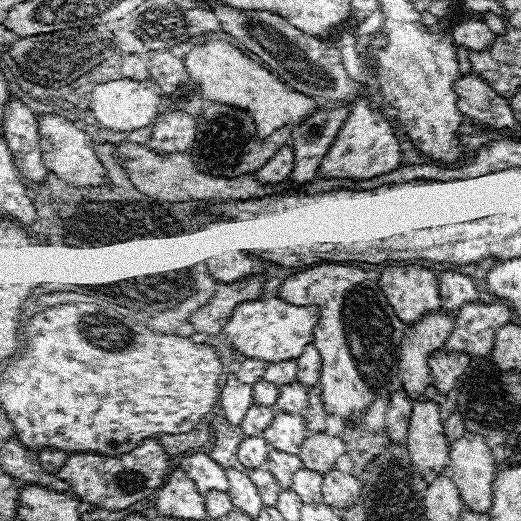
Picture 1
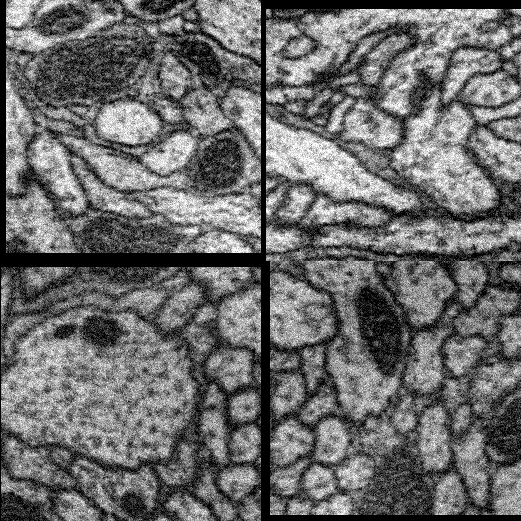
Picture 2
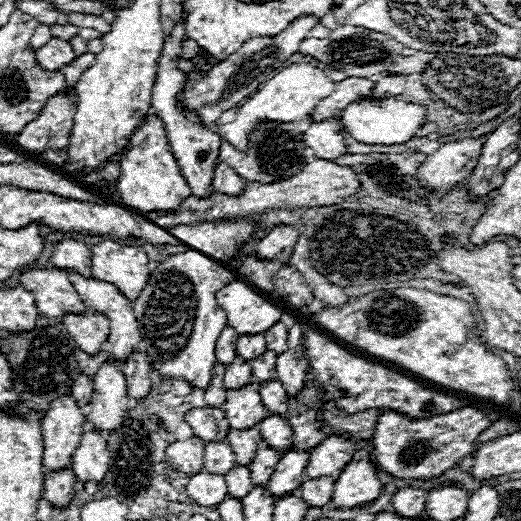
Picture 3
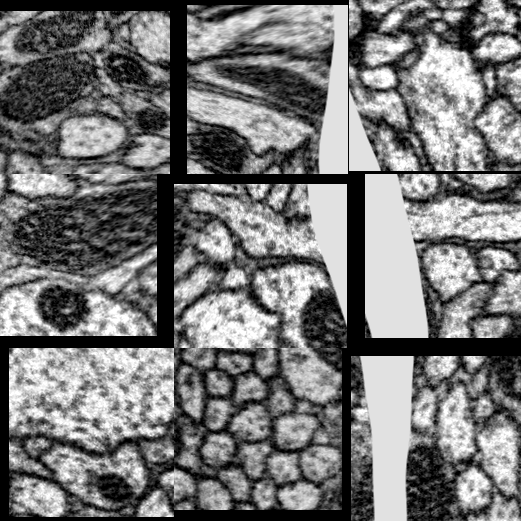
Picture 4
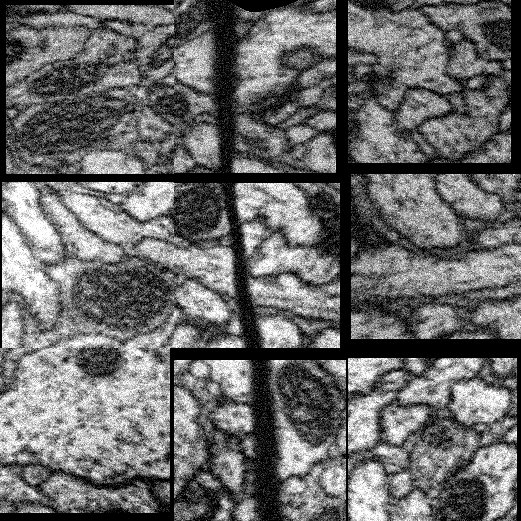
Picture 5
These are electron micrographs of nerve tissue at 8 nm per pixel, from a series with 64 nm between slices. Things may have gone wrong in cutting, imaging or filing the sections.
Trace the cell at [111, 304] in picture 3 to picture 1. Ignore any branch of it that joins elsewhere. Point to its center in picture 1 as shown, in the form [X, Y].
[413, 368]

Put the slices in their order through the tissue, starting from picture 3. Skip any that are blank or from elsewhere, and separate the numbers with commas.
3, 1, 4, 5, 2

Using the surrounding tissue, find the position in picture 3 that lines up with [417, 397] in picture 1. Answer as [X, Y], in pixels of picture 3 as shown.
[119, 371]

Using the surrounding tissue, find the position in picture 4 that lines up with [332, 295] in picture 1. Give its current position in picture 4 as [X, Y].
[292, 299]

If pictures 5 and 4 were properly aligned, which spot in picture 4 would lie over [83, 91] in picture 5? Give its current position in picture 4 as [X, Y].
[58, 50]

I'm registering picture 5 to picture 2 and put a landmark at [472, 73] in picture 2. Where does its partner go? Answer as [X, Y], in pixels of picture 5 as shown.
[428, 118]

